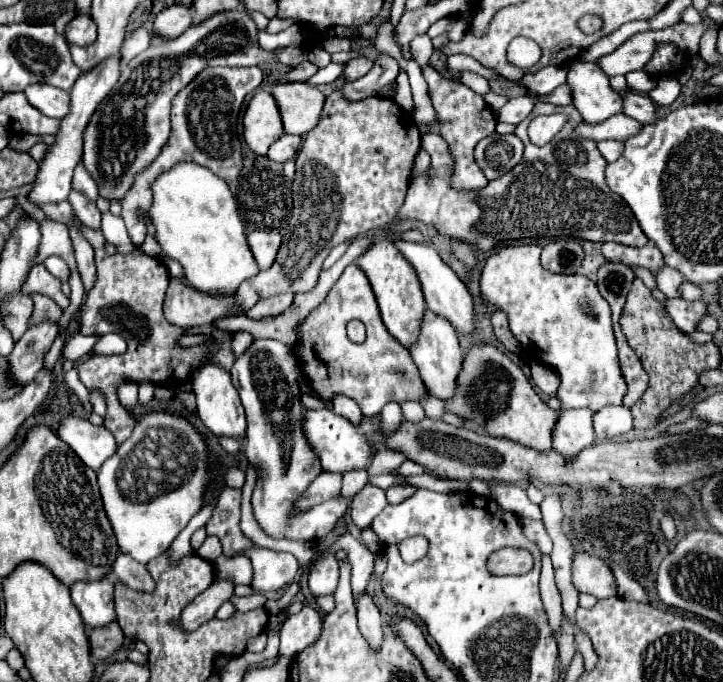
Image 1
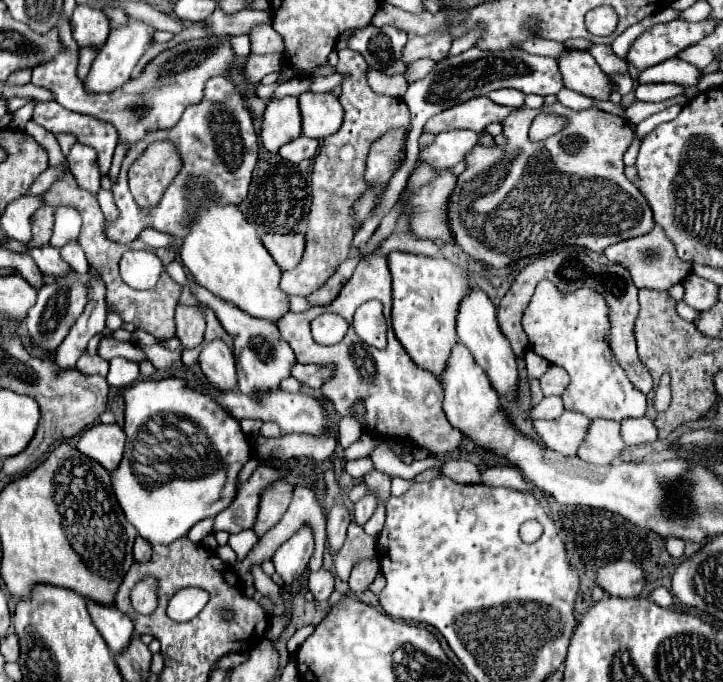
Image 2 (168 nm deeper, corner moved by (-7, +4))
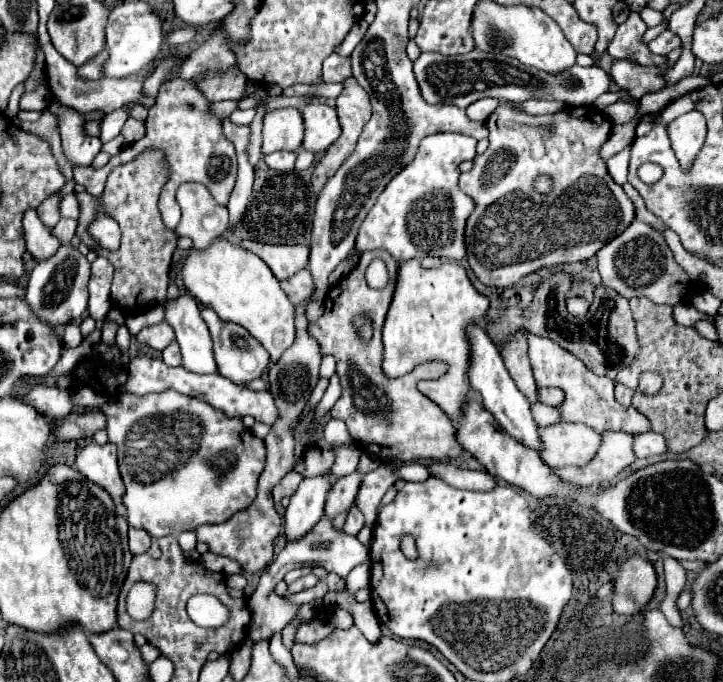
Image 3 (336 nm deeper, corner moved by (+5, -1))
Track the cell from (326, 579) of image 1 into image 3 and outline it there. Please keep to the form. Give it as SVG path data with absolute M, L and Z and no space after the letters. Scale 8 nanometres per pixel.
M358 472L338 478L336 484L328 492L324 516L334 520L338 514L348 512L348 508L354 504L354 496L356 496L356 488L360 488L360 480L362 480L362 476Z

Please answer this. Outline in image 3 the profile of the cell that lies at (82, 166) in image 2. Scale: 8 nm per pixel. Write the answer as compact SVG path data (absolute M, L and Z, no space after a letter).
M52 102L50 108L60 122L60 136L62 136L62 148L66 158L72 162L72 166L90 166L102 148L100 140L84 134L82 130L84 120L76 110L56 102Z

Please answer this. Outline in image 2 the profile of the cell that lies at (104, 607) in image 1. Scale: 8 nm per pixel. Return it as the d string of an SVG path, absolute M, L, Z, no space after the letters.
M88 601L88 611L96 629L100 631L106 645L110 647L110 651L114 655L118 655L120 651L126 651L128 643L136 635L134 623L130 621L130 617L118 611L116 607L104 607L94 601Z

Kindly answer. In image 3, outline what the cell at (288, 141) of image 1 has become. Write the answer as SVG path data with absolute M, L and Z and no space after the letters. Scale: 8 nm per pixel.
M274 152L274 154L268 154L264 158L264 162L272 168L272 170L278 170L278 172L290 172L294 168L294 162L296 162L296 152Z

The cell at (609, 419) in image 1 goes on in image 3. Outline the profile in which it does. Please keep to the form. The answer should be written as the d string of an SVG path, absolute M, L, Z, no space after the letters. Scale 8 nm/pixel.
M644 432L644 434L632 436L632 438L634 438L634 442L632 442L632 450L634 450L636 458L648 458L648 456L666 452L664 436L656 434L656 432Z

